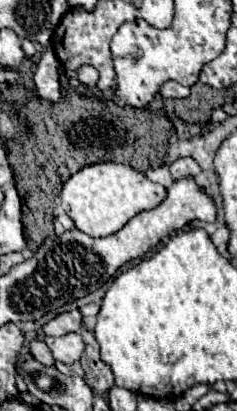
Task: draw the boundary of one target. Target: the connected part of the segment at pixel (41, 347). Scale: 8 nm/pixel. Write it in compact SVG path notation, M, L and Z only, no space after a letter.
M32 340L32 342L30 342L30 352L32 352L32 356L34 356L40 364L44 364L44 366L54 366L52 352L50 352L50 348L48 348L42 340Z

